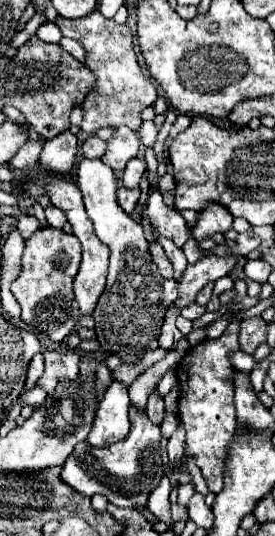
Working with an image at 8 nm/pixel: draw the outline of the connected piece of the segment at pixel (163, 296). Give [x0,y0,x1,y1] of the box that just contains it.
[76,158,178,364]

